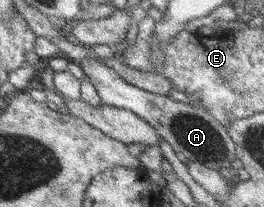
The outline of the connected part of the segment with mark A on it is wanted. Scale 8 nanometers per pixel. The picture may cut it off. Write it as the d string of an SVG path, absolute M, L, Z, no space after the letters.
M85 57L79 66L85 78L95 86L105 105L124 108L141 115L151 126L173 146L175 152L183 154L189 161L203 162L207 166L219 170L229 167L236 158L236 144L229 131L209 114L204 107L196 107L190 103L178 102L169 95L158 95L138 88L123 80L113 68L99 59Z

